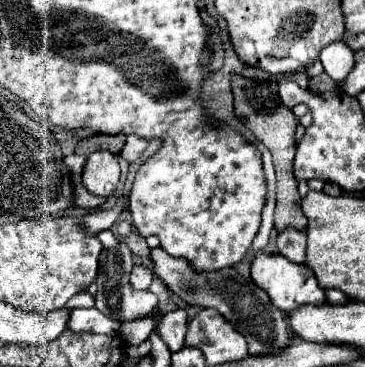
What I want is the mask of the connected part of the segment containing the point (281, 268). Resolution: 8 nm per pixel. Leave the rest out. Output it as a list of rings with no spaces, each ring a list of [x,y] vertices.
[[[257,251],[255,259],[251,263],[251,279],[255,285],[265,289],[265,293],[271,297],[273,305],[277,305],[277,309],[281,309],[285,313],[293,311],[305,303],[313,303],[313,305],[325,303],[325,291],[319,287],[313,271],[307,265],[291,263],[287,257],[283,257],[279,253]]]

